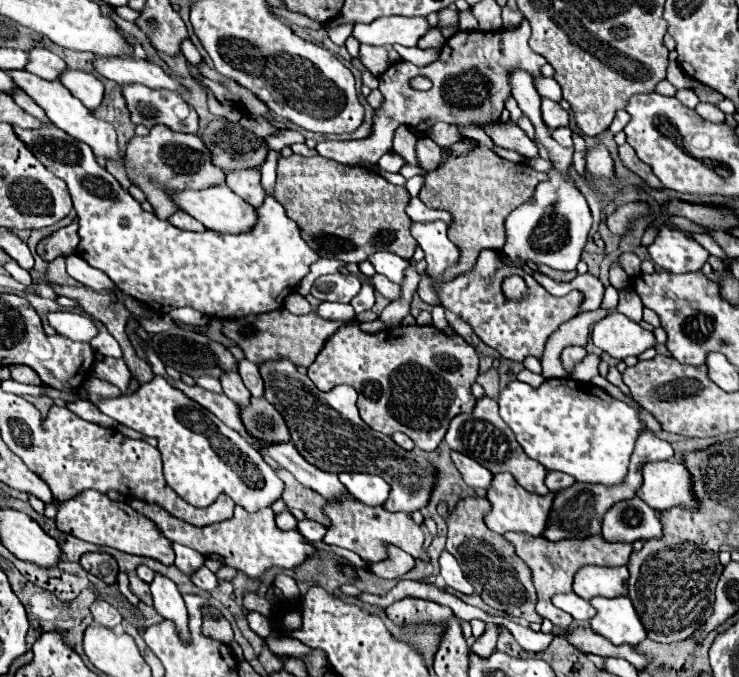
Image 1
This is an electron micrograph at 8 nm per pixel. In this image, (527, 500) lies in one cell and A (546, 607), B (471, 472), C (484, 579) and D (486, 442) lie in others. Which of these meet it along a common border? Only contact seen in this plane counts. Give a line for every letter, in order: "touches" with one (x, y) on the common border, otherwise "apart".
A: touches (523, 532)
B: touches (491, 482)
C: touches (484, 520)
D: touches (520, 484)

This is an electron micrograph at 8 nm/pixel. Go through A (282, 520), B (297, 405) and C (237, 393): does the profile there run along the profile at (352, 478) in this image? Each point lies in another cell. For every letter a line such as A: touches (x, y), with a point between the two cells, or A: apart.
A: apart
B: touches (371, 474)
C: apart

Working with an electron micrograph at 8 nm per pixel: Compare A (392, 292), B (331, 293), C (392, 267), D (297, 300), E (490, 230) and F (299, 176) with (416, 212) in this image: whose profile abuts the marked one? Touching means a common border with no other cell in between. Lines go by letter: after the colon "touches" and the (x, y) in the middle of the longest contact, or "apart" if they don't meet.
A: apart
B: apart
C: apart
D: apart
E: touches (436, 209)
F: touches (406, 212)

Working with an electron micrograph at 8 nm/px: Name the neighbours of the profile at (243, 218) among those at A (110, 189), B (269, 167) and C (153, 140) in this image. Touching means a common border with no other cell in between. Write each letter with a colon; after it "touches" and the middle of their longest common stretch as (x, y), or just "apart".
A: touches (238, 232)
B: apart
C: touches (187, 189)

